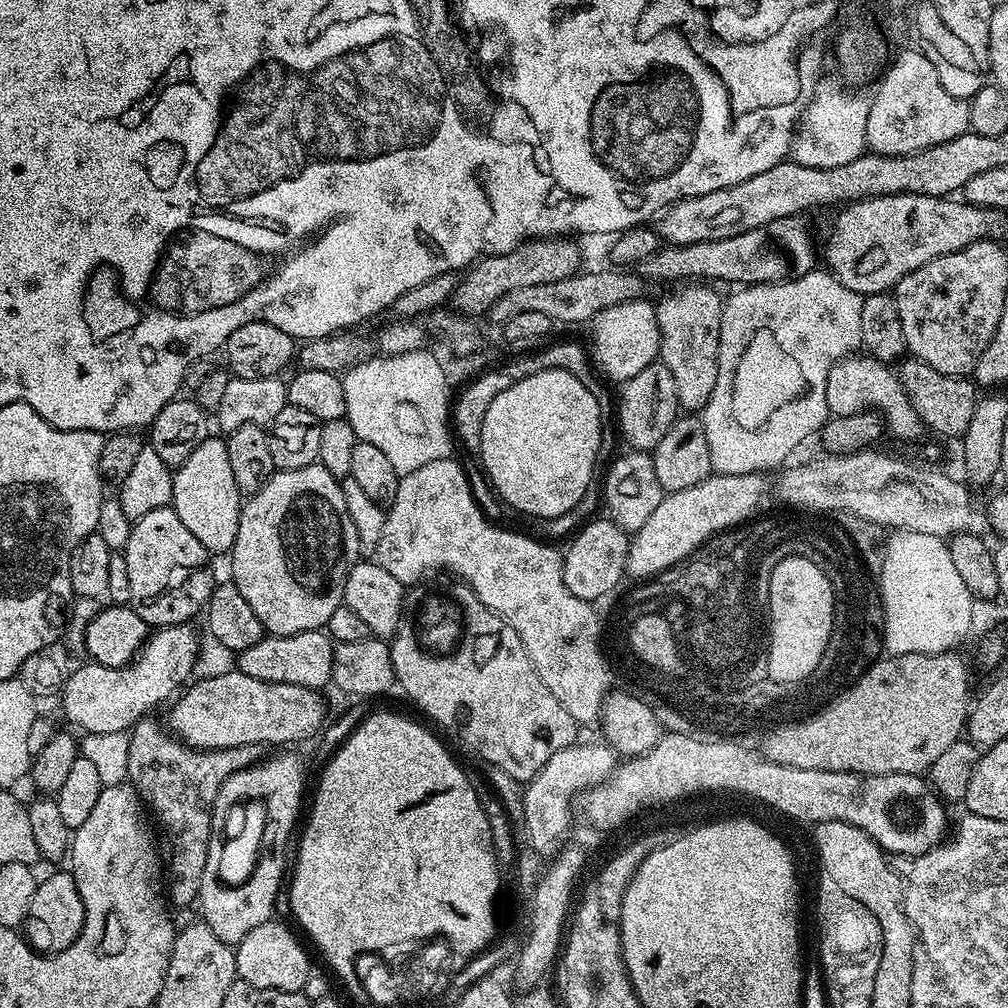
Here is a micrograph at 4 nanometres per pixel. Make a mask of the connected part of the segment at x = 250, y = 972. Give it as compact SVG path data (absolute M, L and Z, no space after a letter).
M273 918L262 922L262 926L254 926L254 930L250 930L250 934L246 934L246 938L235 945L237 977L262 990L303 992L310 975L308 956L300 945L301 937L296 937L286 925L279 924L278 920Z

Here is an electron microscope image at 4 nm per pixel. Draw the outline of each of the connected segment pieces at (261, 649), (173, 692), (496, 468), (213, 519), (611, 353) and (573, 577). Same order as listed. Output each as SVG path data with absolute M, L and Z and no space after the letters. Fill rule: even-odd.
M317 630L303 632L293 636L264 635L254 642L250 650L242 650L235 657L235 667L242 674L250 674L250 678L258 678L262 682L286 682L290 686L306 686L324 690L332 684L332 663L334 641L327 631Z
M186 623L155 629L140 649L140 655L121 668L95 662L73 667L62 689L65 718L77 724L84 734L118 734L131 730L151 713L148 712L151 708L158 707L163 700L171 701L189 683L201 641L192 627Z
M544 368L541 372L521 375L510 387L502 390L486 418L482 418L482 438L478 455L484 463L484 472L496 492L516 512L537 516L540 520L556 520L572 512L592 484L596 472L596 459L600 456L600 439L604 424L600 421L602 406L594 394L572 372L561 368Z
M209 435L172 473L172 503L170 505L182 518L186 530L206 546L209 554L231 553L234 538L238 538L238 518L242 497L234 482L226 443L219 435ZM220 438L220 440L219 440Z
M648 298L627 300L610 306L610 310L602 310L590 321L591 328L590 352L598 368L600 363L599 371L605 377L608 375L610 379L616 380L615 382L623 382L634 378L638 370L646 370L646 366L657 363L660 354L660 331L656 304L648 301Z
M603 518L604 520L592 520L576 537L572 540L572 545L567 549L563 549L564 558L564 581L566 582L566 590L570 590L570 594L574 594L574 598L582 598L589 602L597 602L603 598L607 592L612 592L620 584L620 579L625 579L626 569L628 566L628 541L629 533L623 532L611 518Z

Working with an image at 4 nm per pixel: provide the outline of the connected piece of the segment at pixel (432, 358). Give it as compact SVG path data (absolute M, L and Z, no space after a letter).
M429 350L418 352L407 352L406 354L394 354L393 356L373 355L373 360L369 358L361 359L359 364L353 364L351 368L343 373L344 389L346 390L346 419L354 430L356 439L359 442L370 442L370 446L378 446L382 454L386 454L386 459L394 465L394 470L398 473L413 472L418 470L418 466L426 466L426 462L442 460L453 455L452 444L454 436L450 431L450 396L448 400L448 376L444 373L444 368L440 365L440 360Z

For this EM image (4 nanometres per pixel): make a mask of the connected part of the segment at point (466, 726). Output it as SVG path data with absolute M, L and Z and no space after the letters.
M459 578L448 580L432 580L429 584L420 582L407 593L400 629L390 640L396 684L434 723L441 724L448 732L453 732L466 747L476 748L477 754L484 759L485 765L498 766L499 769L506 770L506 773L510 774L512 778L521 782L533 780L542 770L542 766L546 766L546 762L550 762L550 758L554 758L554 754L558 754L558 750L569 748L571 744L577 743L577 722L574 718L570 718L570 714L566 714L562 702L558 702L558 698L554 698L554 694L550 694L550 690L546 690L546 682L542 682L542 678L538 678L538 670L534 670L534 662L530 662L530 654L526 654L526 646L522 646L522 638L518 638L516 631L497 612L491 612L463 580Z

